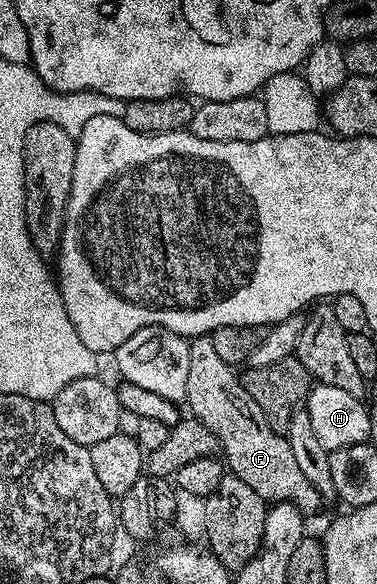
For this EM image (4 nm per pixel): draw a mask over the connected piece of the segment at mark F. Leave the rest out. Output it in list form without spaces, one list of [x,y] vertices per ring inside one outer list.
[[[209,336],[191,337],[189,344],[185,405],[190,406],[189,413],[193,417],[199,418],[218,437],[220,454],[229,473],[244,480],[244,484],[248,484],[248,488],[252,488],[252,492],[268,504],[291,502],[303,512],[323,505],[322,495],[312,488],[312,484],[308,484],[308,476],[300,472],[300,464],[296,464],[296,459],[292,457],[286,435],[275,432],[268,420],[264,420],[264,412],[254,406],[252,396],[248,396],[235,367],[220,360]]]

